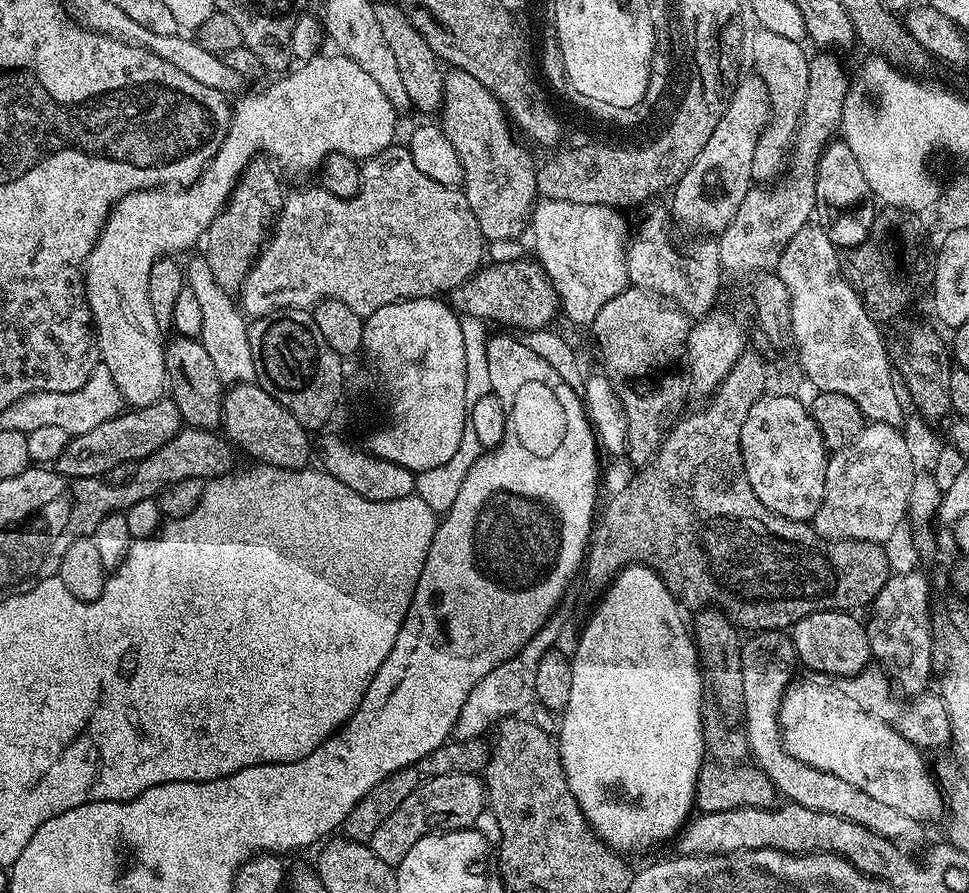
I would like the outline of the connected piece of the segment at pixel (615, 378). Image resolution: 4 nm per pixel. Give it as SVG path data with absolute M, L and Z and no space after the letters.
M629 286L619 292L602 310L598 310L598 318L590 326L590 332L596 339L596 348L600 351L600 364L602 375L614 386L618 398L622 402L622 410L626 414L626 426L628 427L628 451L627 459L632 459L640 466L648 466L655 461L660 444L663 442L670 425L677 419L680 407L684 404L684 398L690 394L690 384L687 379L676 376L664 376L668 372L668 366L679 357L683 357L688 347L688 335L693 326L693 321L681 308L665 300L664 297L648 292L644 288Z

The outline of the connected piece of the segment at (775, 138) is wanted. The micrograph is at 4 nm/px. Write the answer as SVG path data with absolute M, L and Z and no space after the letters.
M763 30L757 33L750 40L750 58L752 54L752 60L756 63L755 75L766 82L772 115L769 116L766 127L760 131L760 137L754 146L752 179L756 182L772 182L785 171L792 142L800 128L800 119L806 106L806 86L810 86L810 56L809 53L804 53L805 45L799 40L782 38Z

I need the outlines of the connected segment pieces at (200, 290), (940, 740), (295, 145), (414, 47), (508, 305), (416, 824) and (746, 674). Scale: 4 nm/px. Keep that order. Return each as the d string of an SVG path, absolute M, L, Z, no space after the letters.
M207 259L192 260L186 264L186 284L194 290L202 306L202 330L199 340L206 346L206 354L214 361L214 370L221 385L251 384L257 379L256 354L253 337L248 337L248 324L237 301L230 297L229 289L218 286L214 274L208 269Z
M869 666L864 671L859 672L853 680L844 678L838 684L840 693L845 698L851 697L852 688L856 692L869 692L867 711L873 716L880 717L881 720L891 721L896 731L902 734L902 738L910 741L915 748L921 750L929 750L928 748L940 748L951 741L950 718L946 714L946 706L943 704L939 695L932 694L916 694L908 700L904 705L896 704L892 708L892 692L893 685L890 683L887 675L879 667Z
M343 54L326 55L316 55L312 60L301 63L297 72L289 71L273 79L276 81L269 88L252 92L234 104L228 133L218 154L192 184L177 188L145 188L143 192L123 196L118 203L112 205L108 221L84 264L84 293L92 312L99 359L110 370L110 378L114 378L120 395L129 405L145 408L147 404L161 399L168 382L164 361L166 340L165 337L160 337L163 336L162 329L158 322L154 322L154 310L150 310L150 298L146 294L146 282L150 282L150 266L154 266L156 260L194 247L199 240L201 243L210 222L214 222L214 218L232 197L244 167L253 158L263 154L277 161L285 160L288 164L301 164L304 168L316 170L332 152L350 154L355 160L363 161L369 156L377 156L397 139L398 110L390 102L390 98L382 94L378 82L374 82L374 78L370 78L370 74L366 74L366 70L362 70L362 66L358 66L358 62L350 57Z
M399 3L376 4L378 14L378 26L382 26L382 34L386 37L386 46L390 46L390 51L394 53L394 59L398 65L402 83L406 86L406 94L410 94L412 108L420 112L439 113L444 103L444 78L445 69L442 67L440 57L430 50L426 38L418 34L418 30L408 20L408 15L400 7Z
M508 260L505 264L481 267L466 282L462 282L450 293L450 303L461 317L479 316L493 324L505 324L505 329L532 328L547 329L556 312L561 311L560 296L555 285L539 262Z
M447 772L436 776L433 780L425 780L374 830L370 847L372 853L386 864L393 866L406 858L406 850L418 842L418 838L431 836L442 832L456 832L459 828L473 827L479 818L486 812L486 789L484 781L479 775L471 772Z
M777 630L757 632L748 639L743 641L740 649L744 683L742 731L746 736L753 763L769 776L777 791L791 803L806 806L816 812L838 814L839 817L858 822L859 825L866 826L905 850L918 847L926 836L925 825L921 821L907 817L886 802L870 798L865 791L859 790L836 775L826 774L810 767L809 764L798 762L785 751L780 743L780 699L789 684L793 683L792 671L798 668L792 637Z

